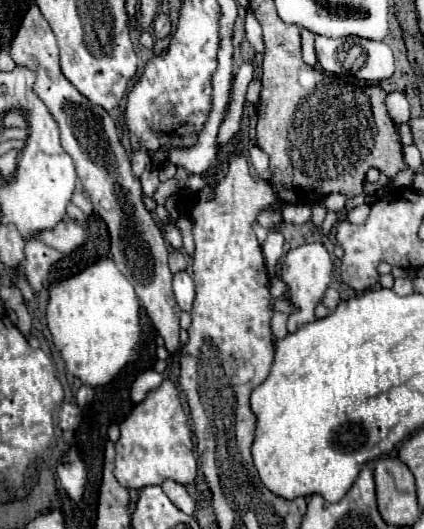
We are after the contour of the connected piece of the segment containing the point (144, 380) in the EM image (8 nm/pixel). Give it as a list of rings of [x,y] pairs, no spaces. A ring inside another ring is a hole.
[[[145,371],[145,373],[141,373],[141,375],[133,381],[133,385],[131,385],[131,399],[133,399],[135,403],[143,401],[145,395],[147,395],[151,389],[155,389],[161,381],[163,381],[163,377],[161,377],[159,373],[155,373],[155,371]]]

